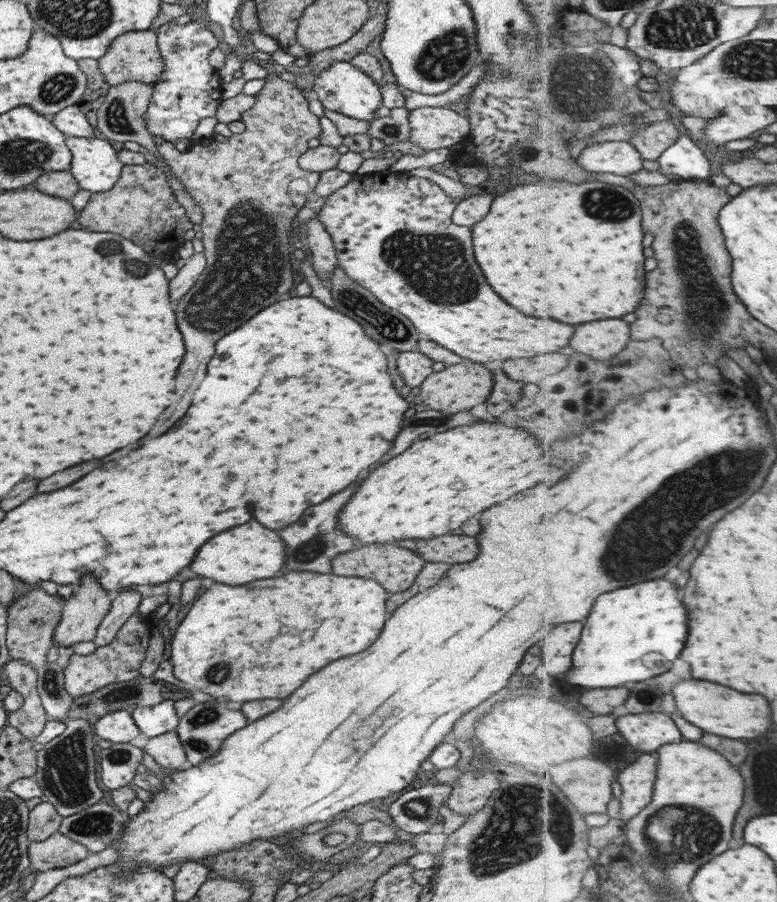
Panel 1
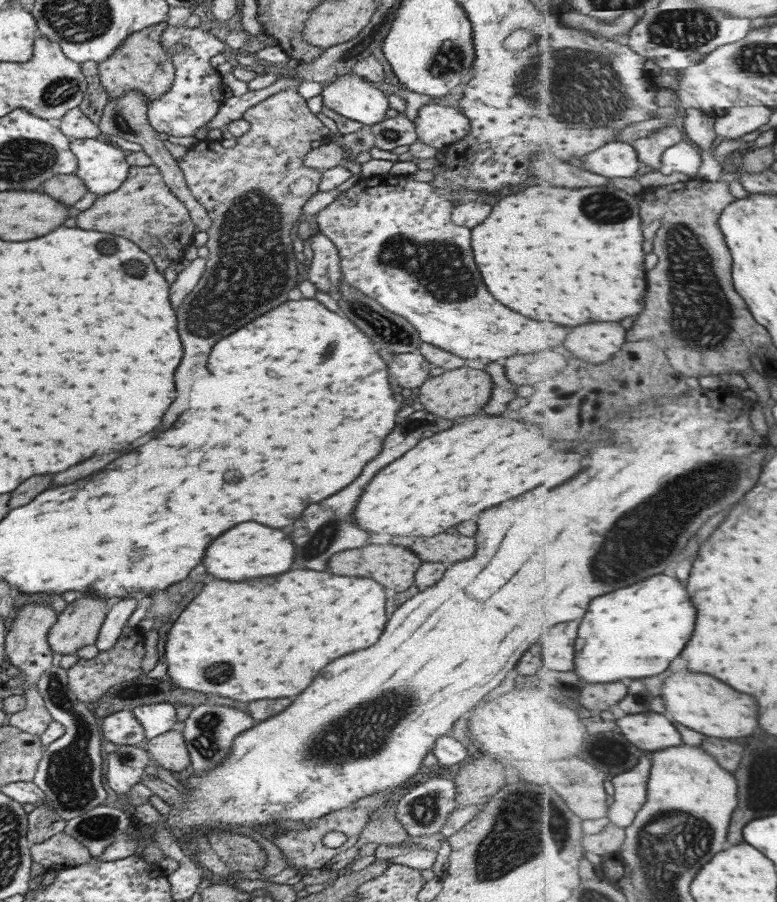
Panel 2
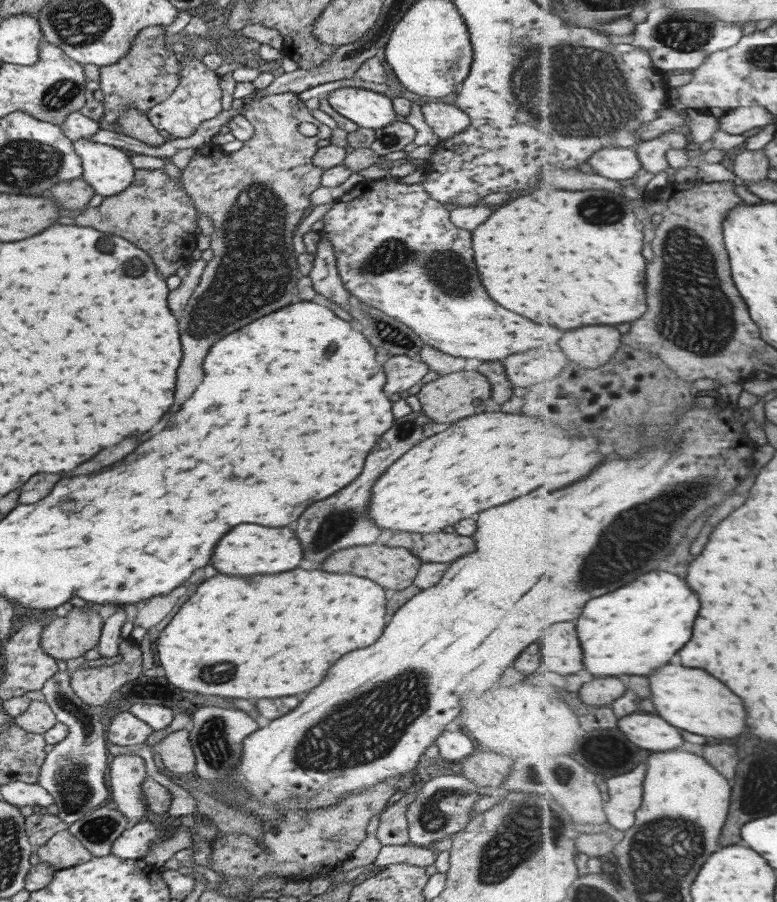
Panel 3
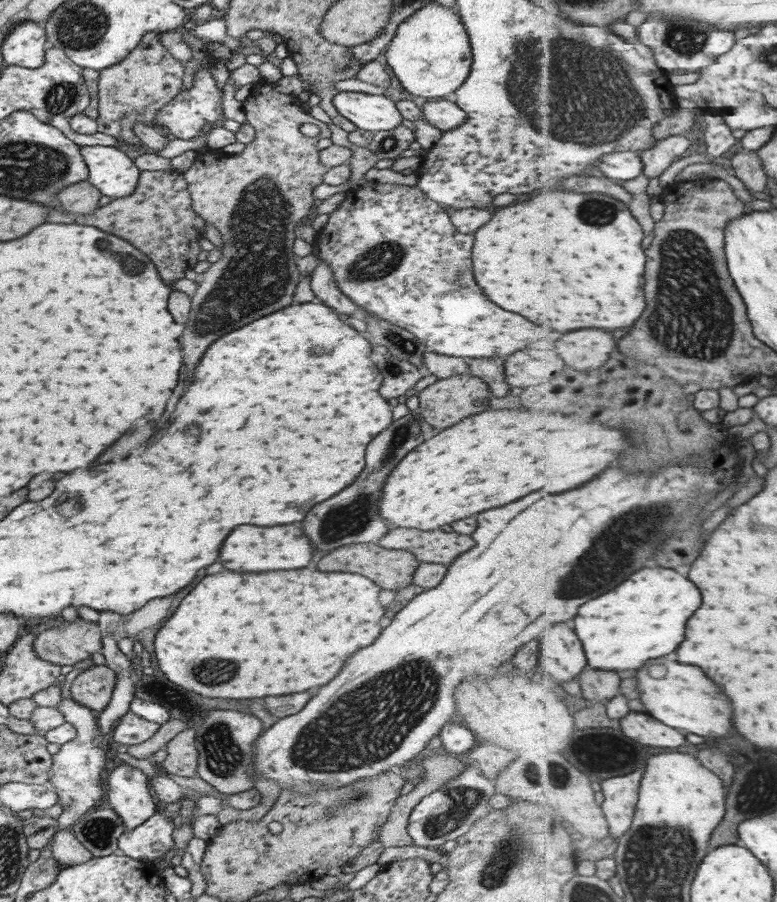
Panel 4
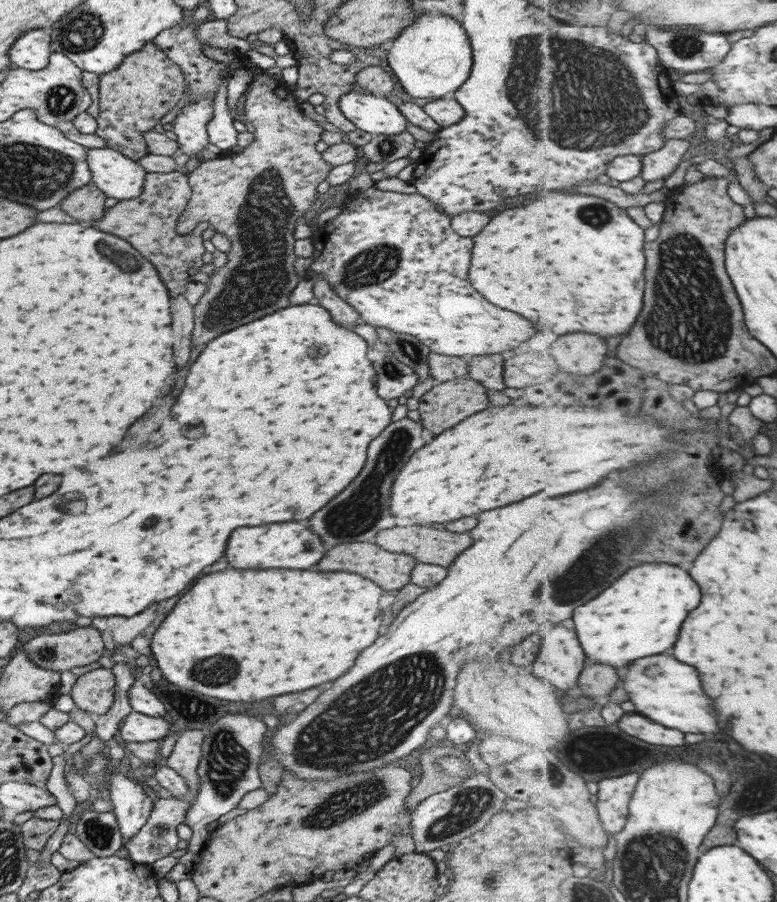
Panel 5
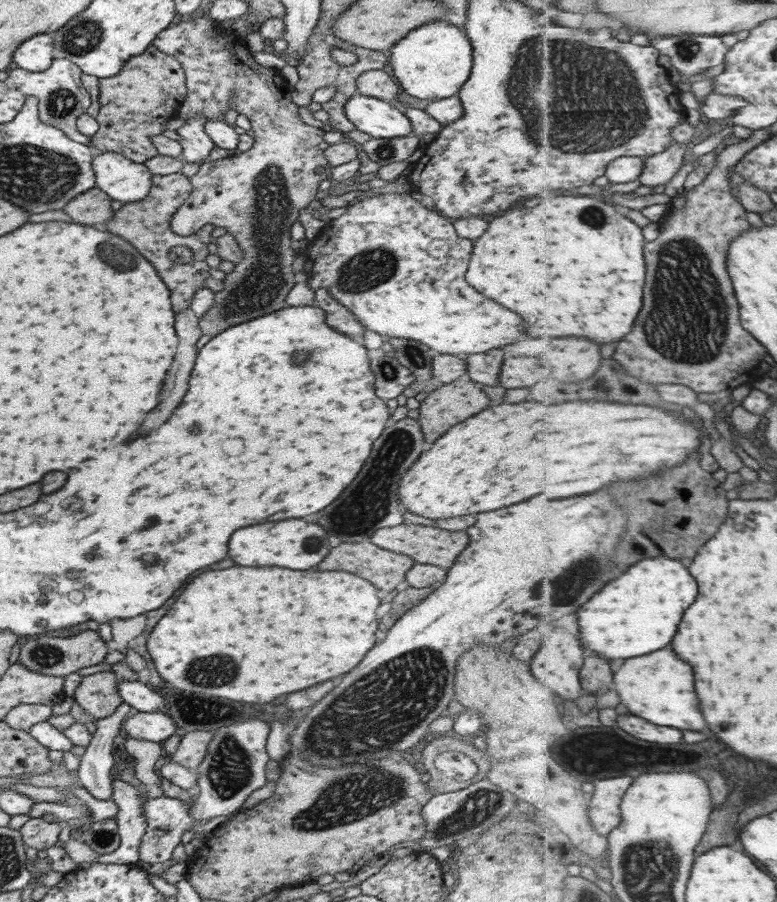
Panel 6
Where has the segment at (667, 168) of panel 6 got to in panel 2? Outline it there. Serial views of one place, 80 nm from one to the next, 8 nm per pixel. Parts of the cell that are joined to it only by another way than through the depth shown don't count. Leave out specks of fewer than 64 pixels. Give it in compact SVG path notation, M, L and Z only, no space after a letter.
M670 124L653 131L646 137L638 138L633 144L637 149L640 162L650 166L653 171L658 171L661 168L663 153L671 146L679 144L683 138L685 138L683 132Z

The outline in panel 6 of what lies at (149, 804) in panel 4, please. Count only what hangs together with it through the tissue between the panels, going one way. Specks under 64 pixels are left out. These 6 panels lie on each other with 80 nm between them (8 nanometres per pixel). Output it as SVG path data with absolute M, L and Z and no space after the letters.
M114 780L111 787L110 798L117 805L114 819L120 841L113 852L97 856L97 861L128 865L138 860L137 847L146 827L142 809L146 798L141 797L131 784L121 780Z

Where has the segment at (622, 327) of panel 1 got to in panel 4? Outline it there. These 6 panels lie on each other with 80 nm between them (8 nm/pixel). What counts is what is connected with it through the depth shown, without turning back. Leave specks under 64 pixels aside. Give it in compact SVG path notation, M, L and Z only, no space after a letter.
M591 328L565 334L557 342L557 352L565 359L567 368L589 371L601 368L611 358L617 344L613 332Z

